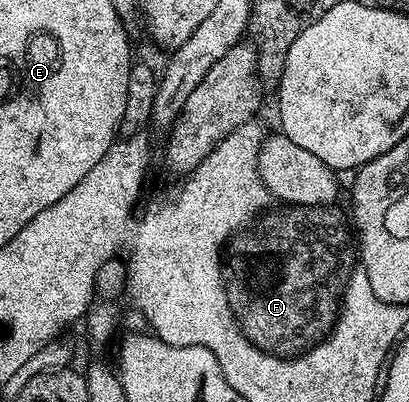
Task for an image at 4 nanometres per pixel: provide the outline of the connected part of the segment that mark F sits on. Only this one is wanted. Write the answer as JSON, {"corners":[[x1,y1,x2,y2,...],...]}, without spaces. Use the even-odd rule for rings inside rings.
{"corners":[[285,205,283,209,281,214,265,213,251,229,237,233,227,243,222,254,222,273,226,300,240,331,259,350,277,354,279,358,290,358,324,341,332,331,342,305,346,271,353,265,354,254,348,251,349,223,346,218,344,223,335,205]]}

